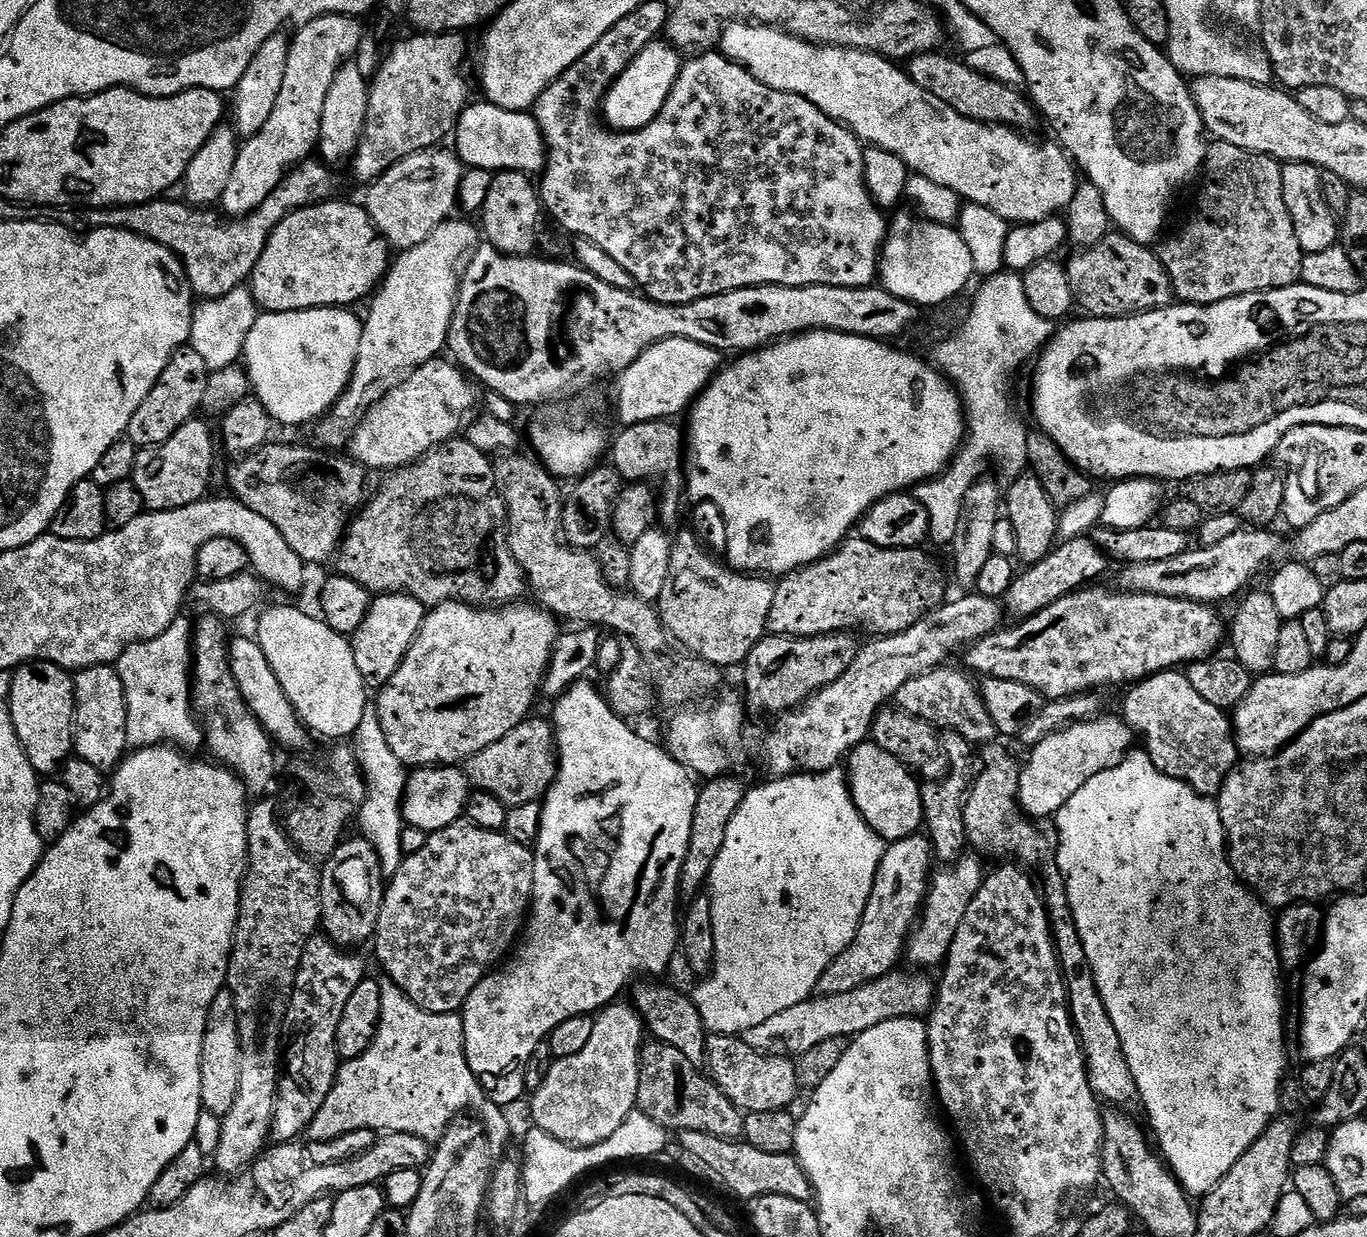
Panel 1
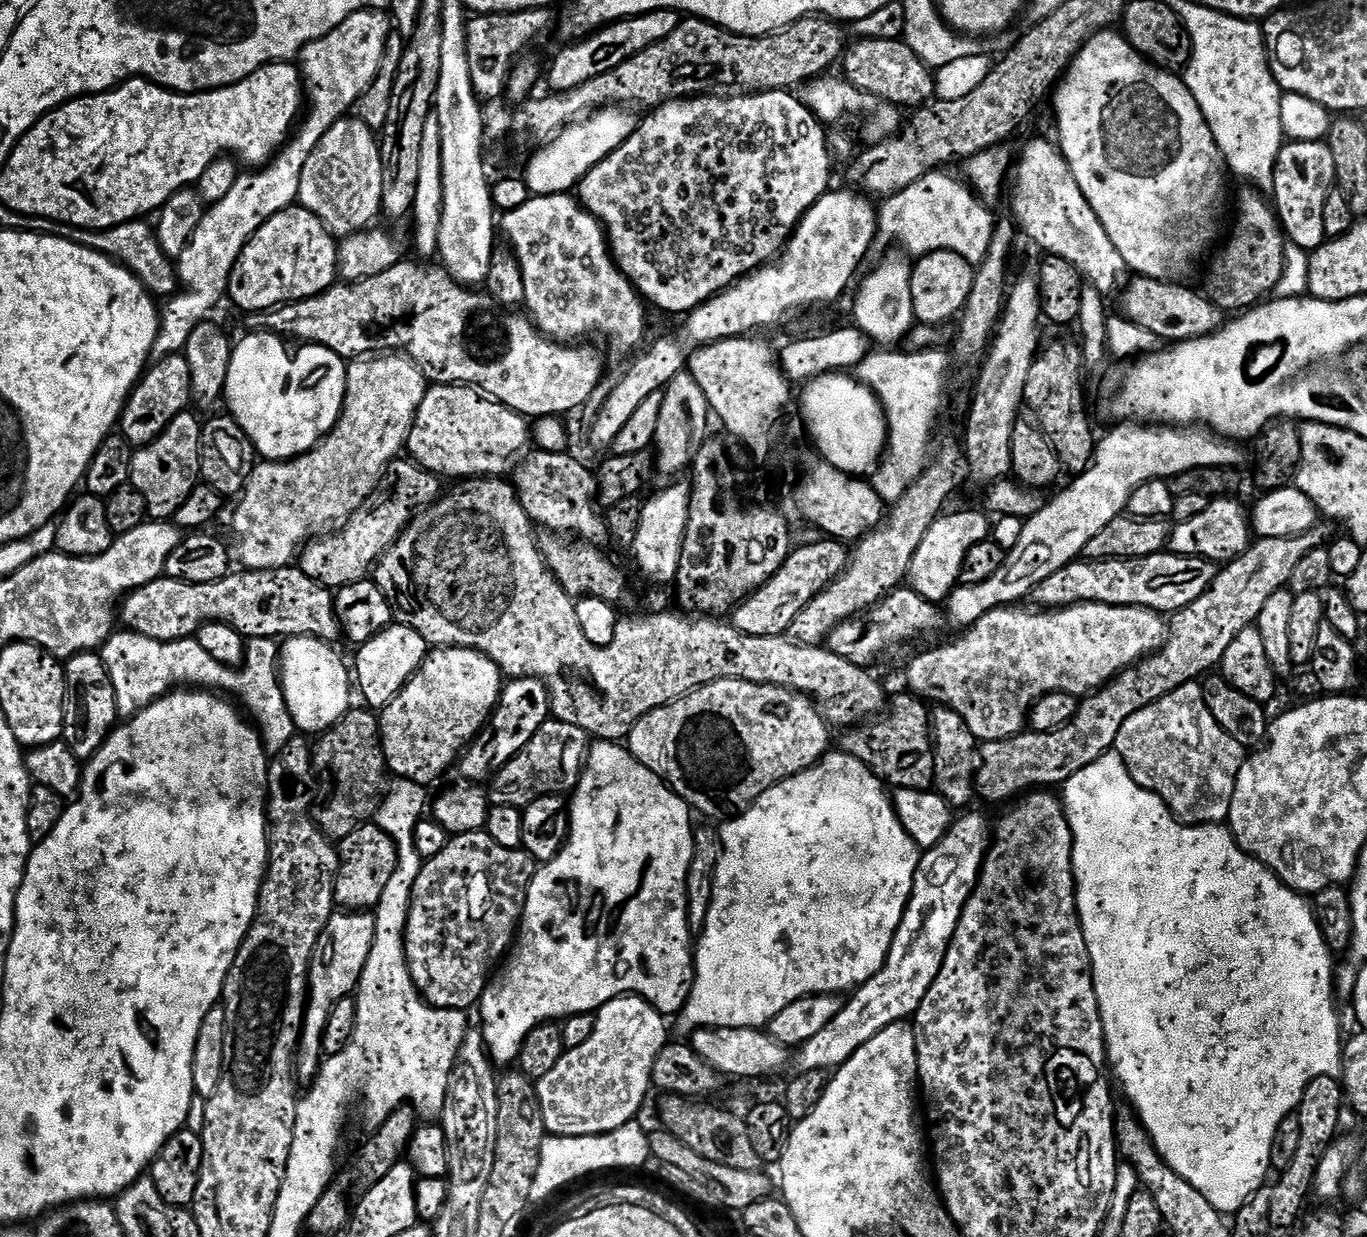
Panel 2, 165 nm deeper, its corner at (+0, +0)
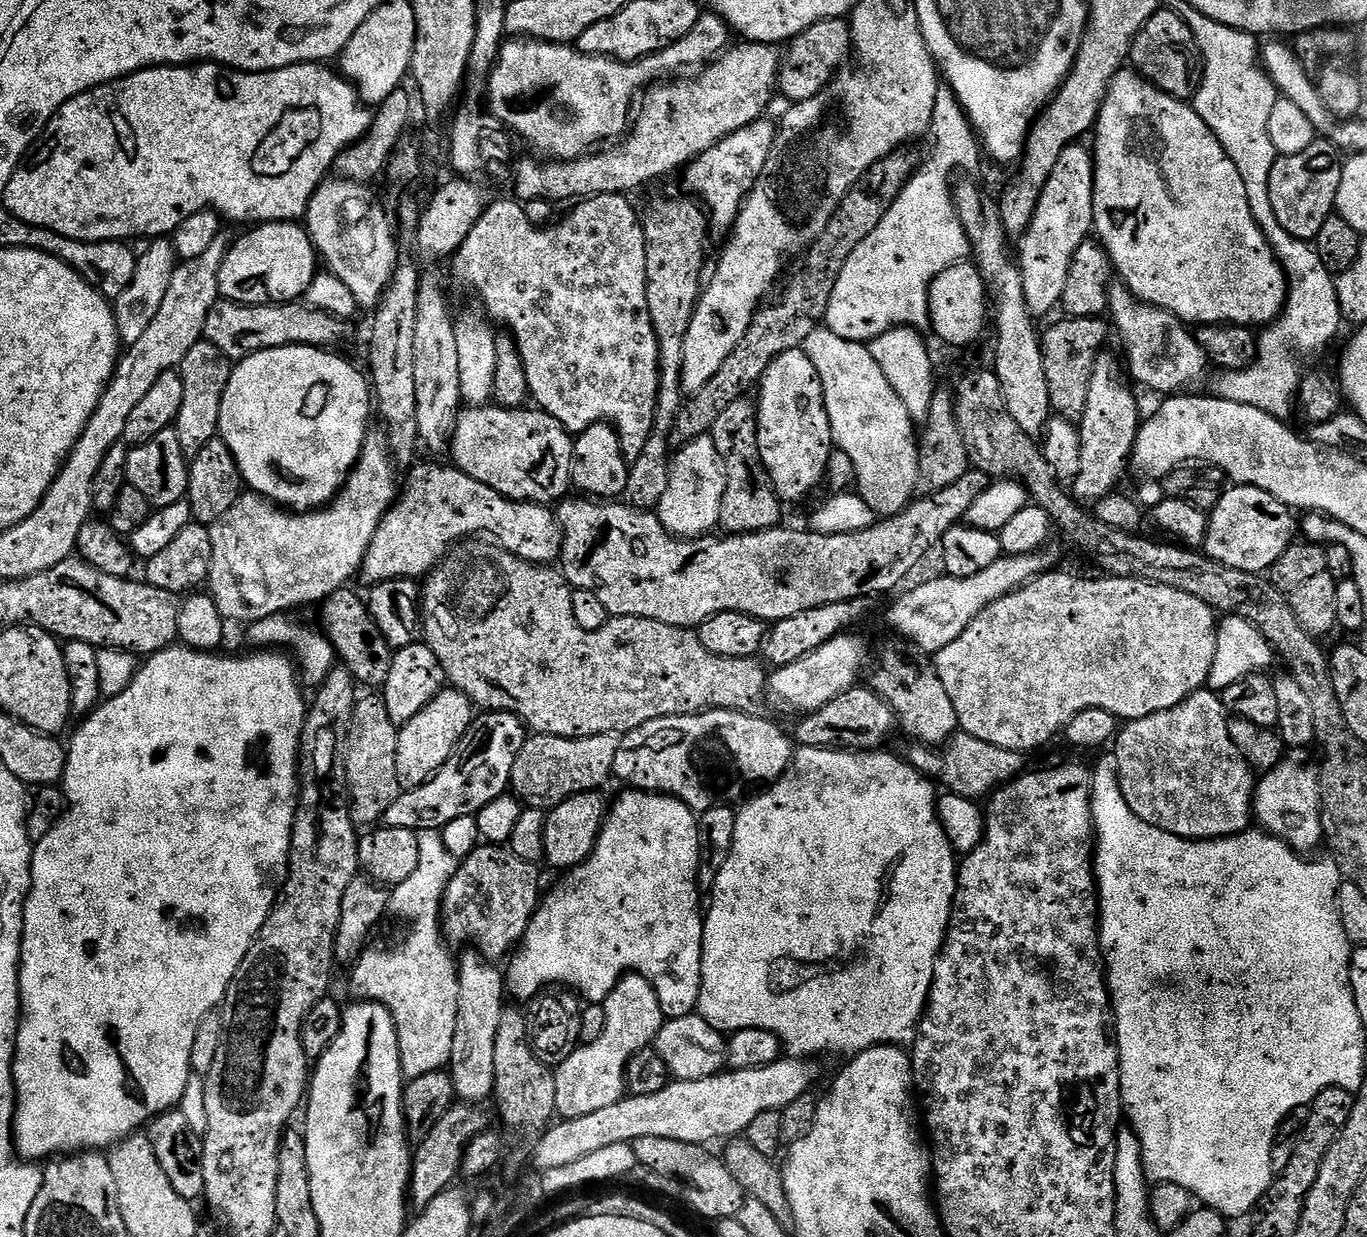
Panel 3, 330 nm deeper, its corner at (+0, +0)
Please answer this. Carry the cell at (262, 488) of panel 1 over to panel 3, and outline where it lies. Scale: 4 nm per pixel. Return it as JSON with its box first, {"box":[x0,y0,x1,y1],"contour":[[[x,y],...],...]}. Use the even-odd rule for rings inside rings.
{"box":[358,464,564,585],"contour":[[[420,464],[409,474],[405,484],[403,481],[398,499],[384,515],[384,521],[378,526],[370,542],[370,550],[366,550],[364,565],[358,573],[359,579],[365,580],[365,585],[427,577],[448,555],[453,545],[471,537],[468,536],[471,532],[485,532],[488,535],[485,537],[499,542],[507,552],[531,564],[552,566],[559,561],[564,535],[551,507],[540,502],[510,500],[505,493],[494,490],[491,484],[478,482],[474,476],[468,476],[455,466],[447,467],[443,468],[440,464]]]}

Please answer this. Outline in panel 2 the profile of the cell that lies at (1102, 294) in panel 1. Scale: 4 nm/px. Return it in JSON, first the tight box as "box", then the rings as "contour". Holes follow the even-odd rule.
{"box":[1123,275,1226,342],"contour":[[[1133,275],[1123,289],[1125,320],[1134,322],[1150,334],[1156,334],[1161,342],[1179,342],[1182,340],[1197,340],[1217,332],[1225,323],[1226,314],[1216,307],[1207,295],[1195,292],[1184,282],[1169,282],[1155,280],[1149,276]]]}

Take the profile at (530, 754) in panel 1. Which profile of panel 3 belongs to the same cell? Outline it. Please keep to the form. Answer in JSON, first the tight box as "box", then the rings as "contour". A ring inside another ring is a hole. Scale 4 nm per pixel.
{"box":[511,734,621,810],"contour":[[[616,734],[582,738],[529,735],[514,762],[511,791],[529,808],[551,810],[574,794],[603,789],[608,776],[610,780],[613,775],[612,767],[620,741],[621,737]]]}

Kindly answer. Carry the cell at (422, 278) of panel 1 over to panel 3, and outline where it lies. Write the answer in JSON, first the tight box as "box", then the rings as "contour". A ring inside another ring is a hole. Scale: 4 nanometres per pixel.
{"box":[206,435,398,622],"contour":[[[369,435],[365,440],[360,456],[352,467],[352,472],[345,480],[343,488],[337,492],[331,504],[319,509],[295,513],[285,510],[278,504],[245,491],[226,514],[208,528],[212,561],[210,574],[206,581],[212,600],[224,616],[225,621],[244,620],[251,622],[291,613],[291,608],[300,608],[303,604],[323,602],[330,594],[349,583],[351,576],[355,577],[364,565],[366,550],[370,550],[370,542],[384,521],[384,515],[392,507],[398,496],[398,480],[392,469],[393,457],[390,455],[387,439]]]}

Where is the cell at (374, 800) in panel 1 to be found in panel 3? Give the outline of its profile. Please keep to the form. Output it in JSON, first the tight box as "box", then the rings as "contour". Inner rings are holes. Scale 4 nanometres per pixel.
{"box":[352,828,460,1080],"contour":[[[425,828],[423,832],[416,833],[418,838],[418,870],[406,878],[406,882],[395,885],[390,892],[390,908],[397,912],[404,920],[412,925],[408,928],[408,937],[397,948],[389,952],[365,951],[356,961],[352,972],[352,988],[357,997],[374,1004],[384,1004],[386,1010],[394,1018],[394,1026],[398,1030],[398,1046],[400,1047],[400,1061],[402,1070],[408,1080],[418,1078],[422,1074],[439,1072],[449,1067],[454,1050],[454,1026],[458,1026],[458,990],[460,977],[458,964],[447,952],[446,940],[442,935],[442,921],[440,918],[440,905],[444,902],[444,891],[454,878],[458,861],[443,841],[441,833],[435,828]]]}

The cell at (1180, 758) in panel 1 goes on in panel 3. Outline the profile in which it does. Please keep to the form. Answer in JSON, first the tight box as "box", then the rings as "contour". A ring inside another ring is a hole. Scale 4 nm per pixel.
{"box":[1114,690,1258,840],"contour":[[[1201,690],[1190,694],[1190,698],[1186,698],[1170,710],[1162,710],[1158,714],[1150,714],[1146,718],[1127,721],[1119,729],[1114,741],[1114,755],[1120,771],[1120,789],[1126,798],[1126,806],[1130,806],[1130,810],[1134,810],[1134,814],[1138,814],[1138,818],[1142,818],[1142,822],[1150,822],[1150,826],[1158,826],[1158,830],[1166,830],[1170,834],[1181,836],[1187,840],[1219,840],[1222,836],[1236,836],[1240,832],[1249,831],[1254,820],[1252,801],[1258,780],[1254,775],[1254,769],[1248,765],[1246,758],[1238,750],[1238,746],[1234,746],[1234,738],[1230,738],[1229,719],[1229,713],[1224,711],[1224,703],[1220,701],[1219,695],[1211,690]]]}

